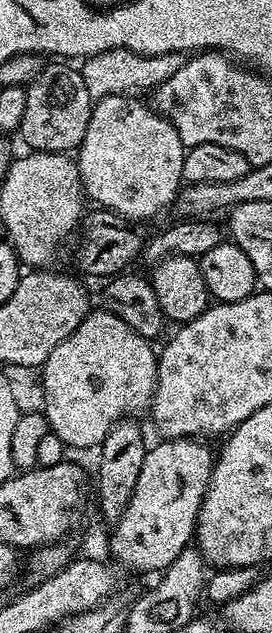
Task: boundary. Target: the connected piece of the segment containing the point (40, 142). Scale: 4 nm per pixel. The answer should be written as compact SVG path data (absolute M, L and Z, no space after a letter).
M71 63L44 64L41 75L26 86L25 115L21 115L18 136L23 137L26 148L41 153L70 154L78 150L89 127L93 98L85 88L85 79Z

